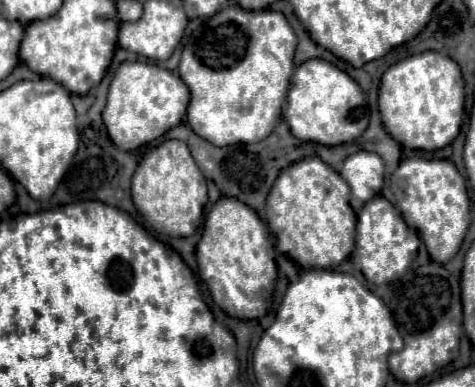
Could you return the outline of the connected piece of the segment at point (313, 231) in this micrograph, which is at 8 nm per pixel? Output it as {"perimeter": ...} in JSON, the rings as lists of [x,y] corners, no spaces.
{"perimeter":[[[309,157],[295,161],[291,167],[283,169],[267,195],[267,223],[273,235],[277,237],[277,251],[287,255],[301,267],[319,267],[331,269],[343,263],[355,247],[355,226],[357,214],[365,203],[351,195],[343,177],[329,169],[319,157]]]}

